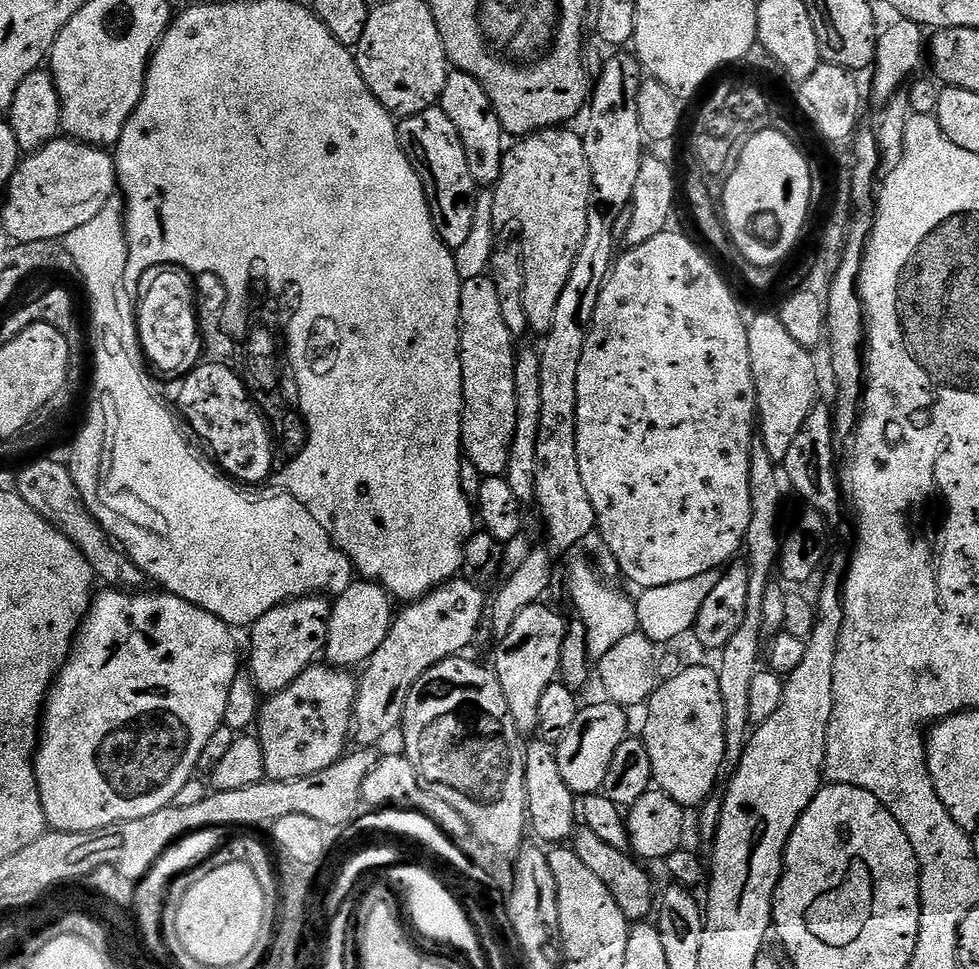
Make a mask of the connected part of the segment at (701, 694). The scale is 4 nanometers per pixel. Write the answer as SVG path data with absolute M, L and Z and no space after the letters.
M700 664L694 665L693 668L684 666L675 676L665 679L660 685L646 701L648 717L644 720L644 733L642 733L646 754L650 754L652 779L655 787L670 798L674 798L674 802L678 802L686 810L692 808L696 810L715 793L712 791L720 780L720 768L725 767L724 711L722 690L718 690L716 668L712 666L703 668Z

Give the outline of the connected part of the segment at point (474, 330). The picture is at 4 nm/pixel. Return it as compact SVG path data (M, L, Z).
M485 274L478 278L470 278L463 281L460 285L460 361L462 362L462 386L464 387L464 413L462 414L462 430L460 431L460 443L462 452L468 457L470 462L474 464L485 476L504 476L508 470L508 455L510 454L510 446L514 438L514 426L518 418L518 402L516 401L516 391L514 390L514 370L516 369L516 352L514 351L514 337L510 334L510 330L506 330L506 322L502 322L502 306L500 305L500 295L496 289L496 283L493 282L491 275Z

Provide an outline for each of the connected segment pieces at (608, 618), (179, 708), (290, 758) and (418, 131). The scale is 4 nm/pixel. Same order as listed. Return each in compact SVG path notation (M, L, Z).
M587 559L580 560L568 572L568 596L576 607L579 623L583 625L587 637L588 655L592 658L605 656L622 638L637 631L636 605L633 597L623 596L616 588L600 581L600 576L587 564Z
M163 590L104 591L108 592L101 591L93 599L92 608L88 611L84 623L80 625L72 653L68 655L64 668L56 676L42 709L42 731L38 737L38 751L34 761L36 781L47 827L58 832L97 832L111 824L121 824L134 818L146 818L158 810L169 807L178 790L182 789L188 780L193 779L196 763L202 754L202 746L206 746L214 730L223 725L230 682L234 682L234 678L241 671L240 652L236 649L235 638L232 637L233 629L205 608Z
M317 662L298 674L290 686L271 693L261 703L254 728L262 746L262 758L266 758L267 779L306 778L326 770L326 766L334 766L345 755L352 734L352 707L358 683L352 675L343 668Z
M437 106L422 110L422 114L403 117L396 133L410 166L414 166L422 182L436 236L442 238L447 248L455 250L462 246L462 242L466 242L470 234L476 213L478 185L466 166L465 150L454 122L450 122L450 118Z

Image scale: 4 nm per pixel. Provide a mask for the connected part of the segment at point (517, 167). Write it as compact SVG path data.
M567 127L543 128L540 132L532 132L529 136L517 139L516 144L507 149L502 162L500 176L494 185L494 204L508 216L516 219L520 227L518 239L524 254L524 313L528 319L528 327L534 333L546 334L552 329L554 306L558 306L558 298L570 278L570 270L574 266L574 258L578 258L578 250L582 246L582 238L586 238L586 214L592 201L592 171L586 162L586 150L579 131L567 132Z

